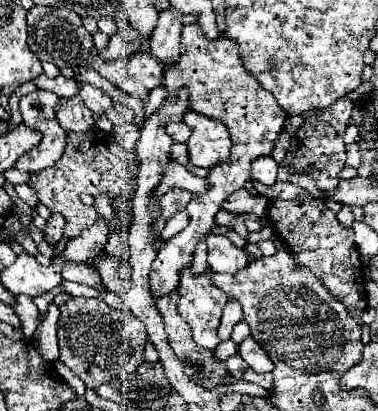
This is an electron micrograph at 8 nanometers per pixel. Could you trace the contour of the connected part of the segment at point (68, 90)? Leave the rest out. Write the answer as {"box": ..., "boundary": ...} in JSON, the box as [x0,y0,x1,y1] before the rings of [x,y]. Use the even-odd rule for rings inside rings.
{"box":[34,73,80,97],"boundary":[[[42,73],[42,75],[38,75],[38,77],[34,79],[34,83],[36,83],[40,89],[52,91],[52,93],[56,93],[56,95],[60,95],[60,97],[74,97],[74,95],[78,95],[78,91],[80,91],[80,85],[78,85],[76,79],[66,79],[66,77],[62,77],[62,75],[50,79],[50,77],[46,77],[46,75]]]}

